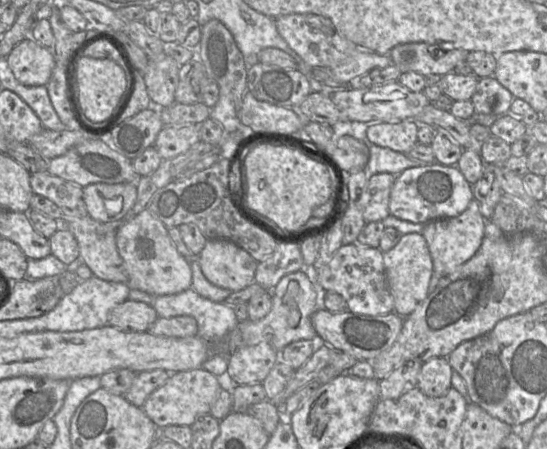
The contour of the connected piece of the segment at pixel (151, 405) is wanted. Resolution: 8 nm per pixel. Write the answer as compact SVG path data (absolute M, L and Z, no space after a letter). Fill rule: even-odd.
M205 369L171 373L168 380L153 393L143 404L143 411L158 429L167 426L192 426L201 416L210 413L225 381Z

